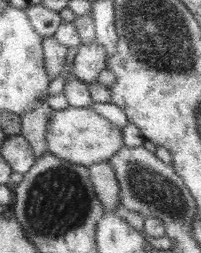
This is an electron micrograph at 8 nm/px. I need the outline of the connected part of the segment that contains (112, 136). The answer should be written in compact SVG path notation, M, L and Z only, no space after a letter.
M69 106L62 110L51 111L47 119L45 142L47 151L71 164L81 165L85 168L108 160L123 147L122 129L115 126L101 114L91 108L78 108Z

